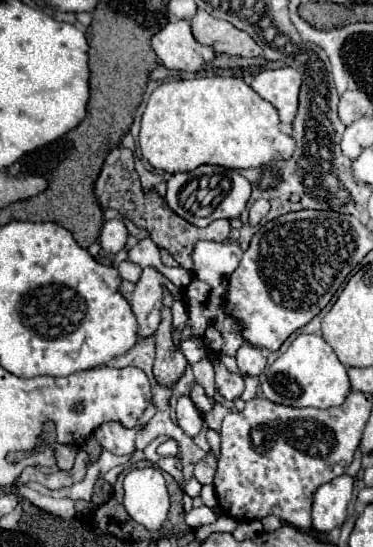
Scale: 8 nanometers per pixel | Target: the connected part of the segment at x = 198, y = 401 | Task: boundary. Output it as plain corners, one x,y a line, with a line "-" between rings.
193,384
193,388
191,388
191,400
193,400
193,404
195,404
201,412
209,410
211,404
213,404
213,398
207,398
207,396
205,396
201,384

